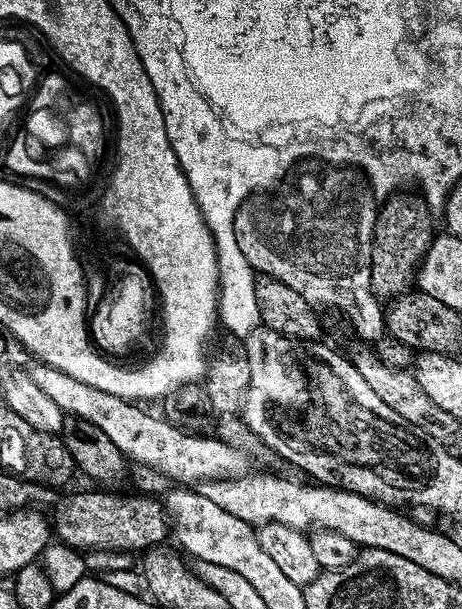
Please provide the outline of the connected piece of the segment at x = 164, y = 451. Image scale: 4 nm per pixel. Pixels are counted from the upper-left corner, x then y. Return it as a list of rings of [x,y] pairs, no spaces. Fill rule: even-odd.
[[[34,364],[31,376],[43,395],[55,399],[63,414],[93,423],[99,427],[99,431],[103,431],[103,435],[107,435],[107,439],[111,439],[111,443],[115,443],[115,447],[119,447],[126,459],[137,465],[146,465],[170,482],[200,483],[226,477],[244,477],[250,472],[250,458],[214,436],[188,433],[171,421],[166,421],[163,416],[148,413],[145,410],[148,408],[140,404],[124,401],[87,383],[79,383],[79,379],[71,379],[71,375],[49,365]]]

